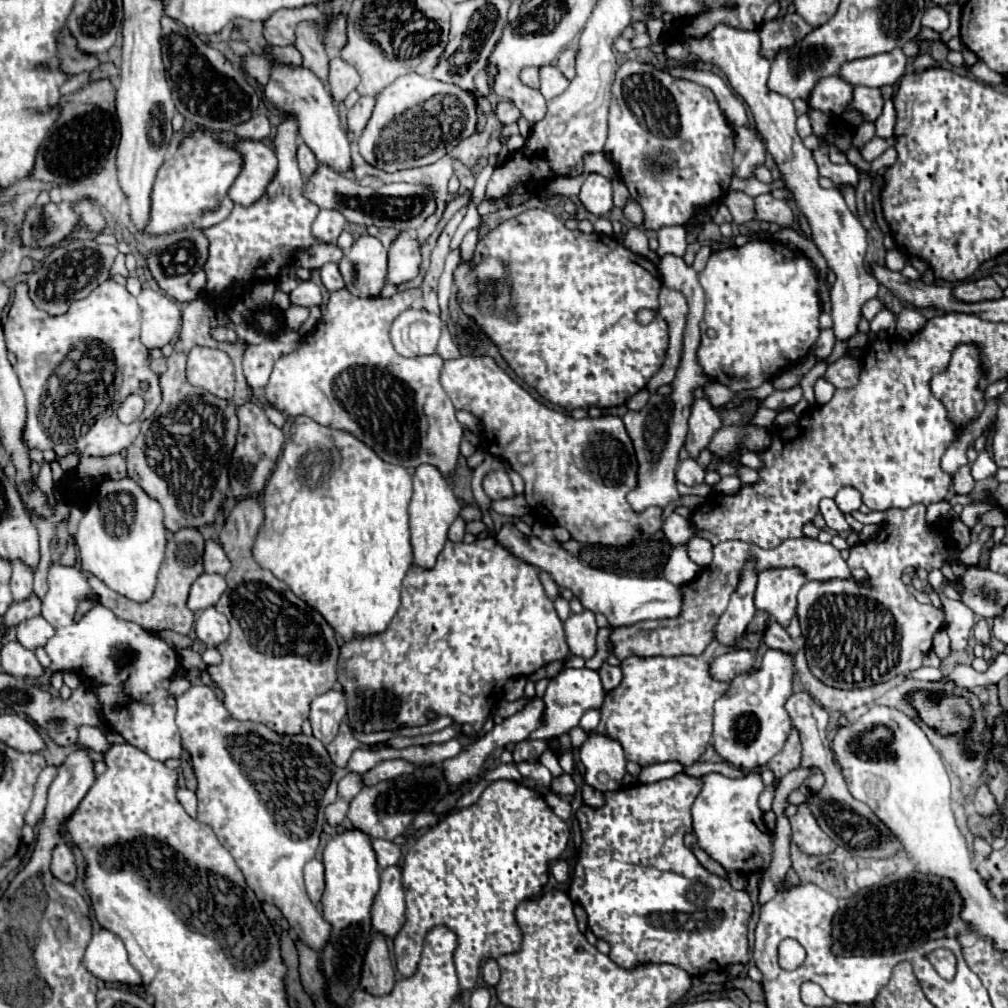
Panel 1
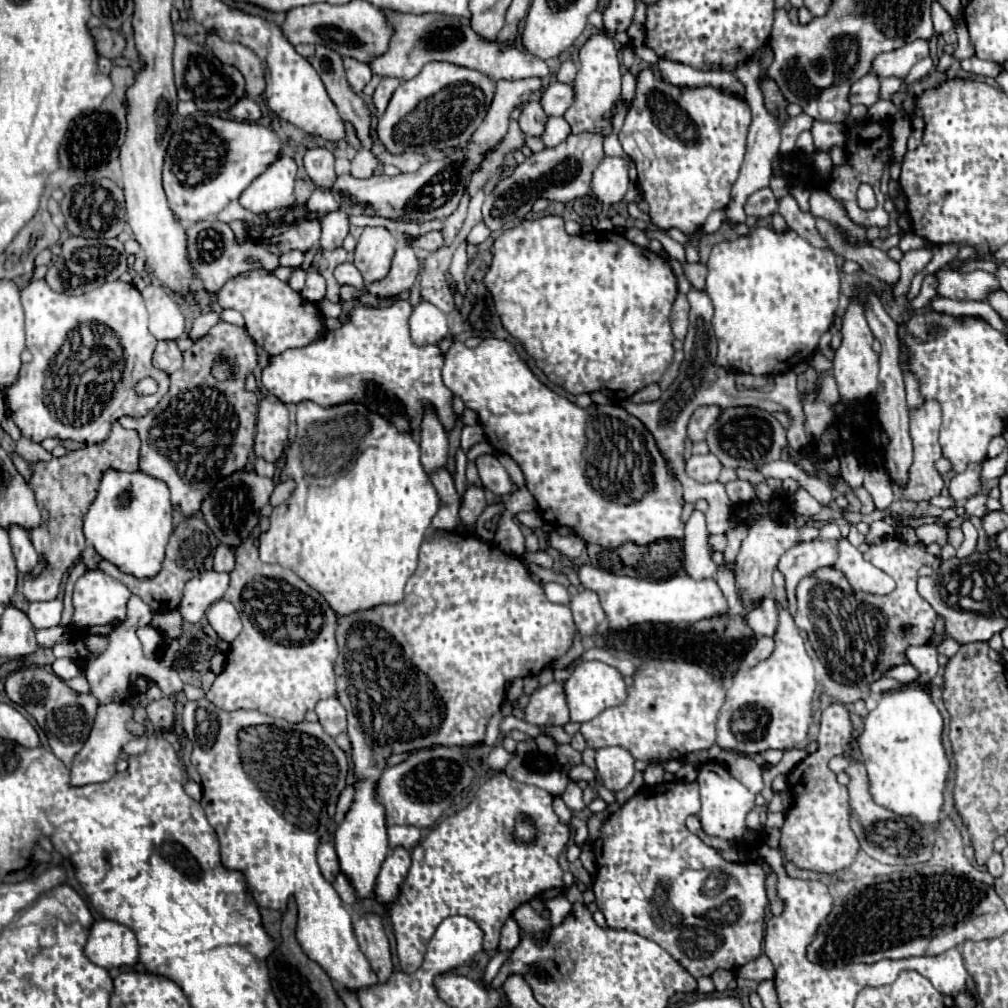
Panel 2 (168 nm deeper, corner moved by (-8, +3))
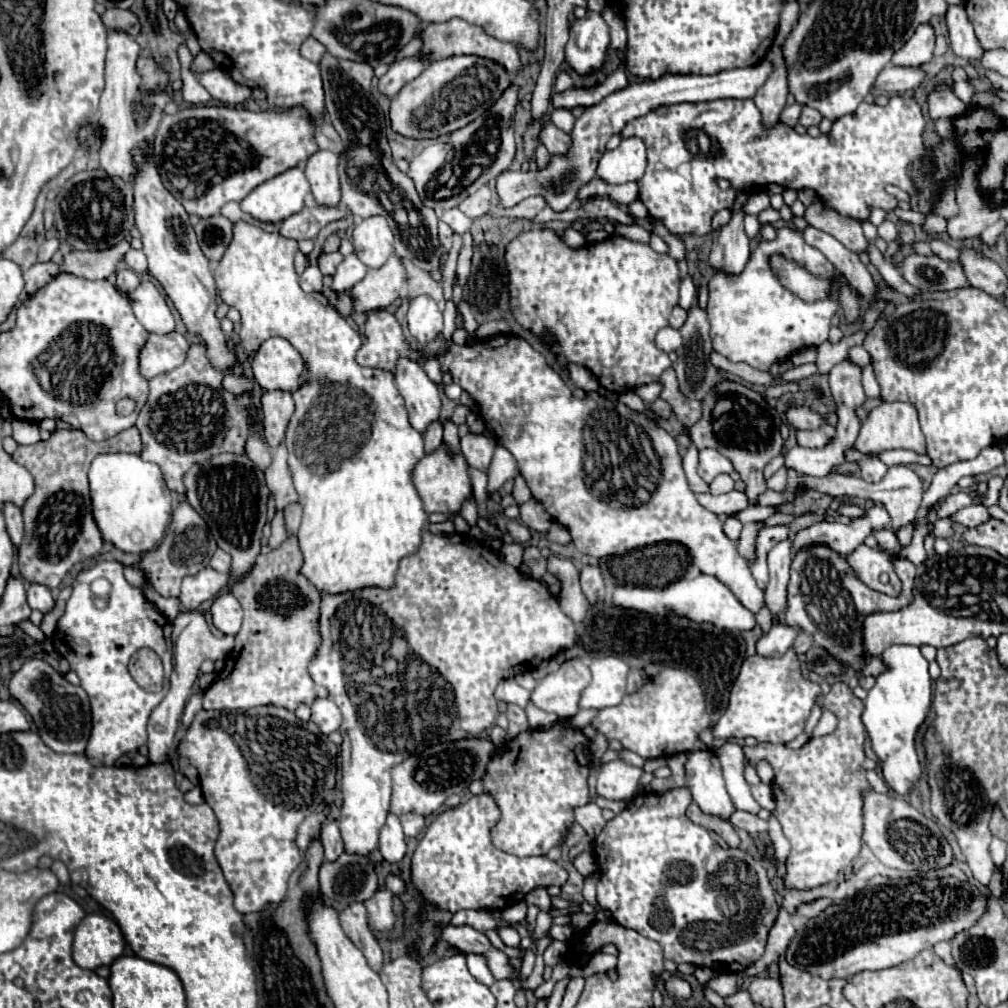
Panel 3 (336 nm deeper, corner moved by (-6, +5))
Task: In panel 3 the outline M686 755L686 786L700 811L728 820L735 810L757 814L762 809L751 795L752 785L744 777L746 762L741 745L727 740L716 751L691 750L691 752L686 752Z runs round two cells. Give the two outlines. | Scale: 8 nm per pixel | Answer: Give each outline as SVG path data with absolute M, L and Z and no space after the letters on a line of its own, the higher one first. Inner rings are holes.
M727 740L715 752L735 809L757 814L762 808L753 799L752 785L744 777L746 762L742 746L732 740Z
M701 749L686 752L686 755L686 786L693 802L703 813L728 820L736 809L724 783L716 752Z

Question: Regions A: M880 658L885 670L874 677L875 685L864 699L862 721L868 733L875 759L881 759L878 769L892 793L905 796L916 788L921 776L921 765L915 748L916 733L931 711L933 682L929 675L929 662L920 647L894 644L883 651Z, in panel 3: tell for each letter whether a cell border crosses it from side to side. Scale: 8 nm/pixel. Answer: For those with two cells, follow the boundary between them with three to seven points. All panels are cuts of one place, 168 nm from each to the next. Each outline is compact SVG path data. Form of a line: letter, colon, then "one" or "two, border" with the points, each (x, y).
A: one

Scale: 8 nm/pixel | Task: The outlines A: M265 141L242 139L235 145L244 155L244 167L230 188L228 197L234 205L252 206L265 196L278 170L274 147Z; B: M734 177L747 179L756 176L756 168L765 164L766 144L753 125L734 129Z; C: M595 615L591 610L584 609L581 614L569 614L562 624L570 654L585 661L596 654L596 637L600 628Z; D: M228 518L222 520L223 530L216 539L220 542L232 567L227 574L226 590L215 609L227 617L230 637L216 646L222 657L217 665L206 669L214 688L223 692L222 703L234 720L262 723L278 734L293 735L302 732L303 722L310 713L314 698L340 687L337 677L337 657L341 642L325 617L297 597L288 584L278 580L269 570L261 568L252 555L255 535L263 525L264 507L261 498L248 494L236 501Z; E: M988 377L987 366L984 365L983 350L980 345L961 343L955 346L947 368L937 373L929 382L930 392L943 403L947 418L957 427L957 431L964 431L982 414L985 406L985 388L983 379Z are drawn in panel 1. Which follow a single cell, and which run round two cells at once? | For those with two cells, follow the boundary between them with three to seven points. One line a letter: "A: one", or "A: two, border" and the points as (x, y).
A: one
B: one
C: one
D: one
E: one

